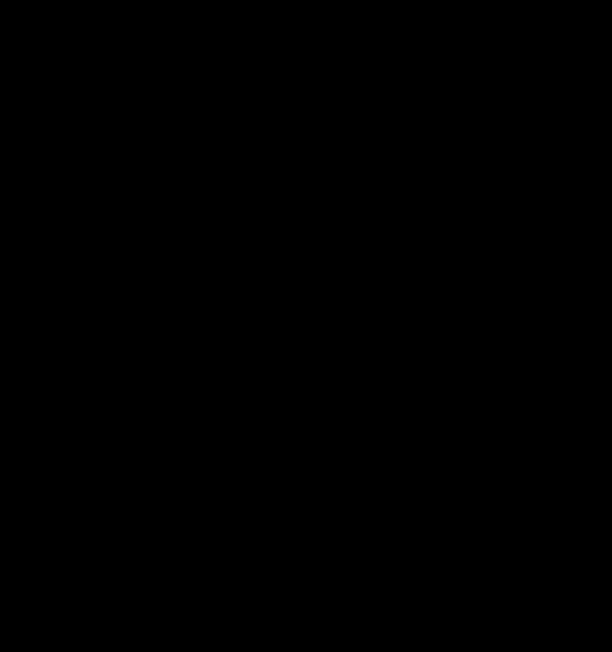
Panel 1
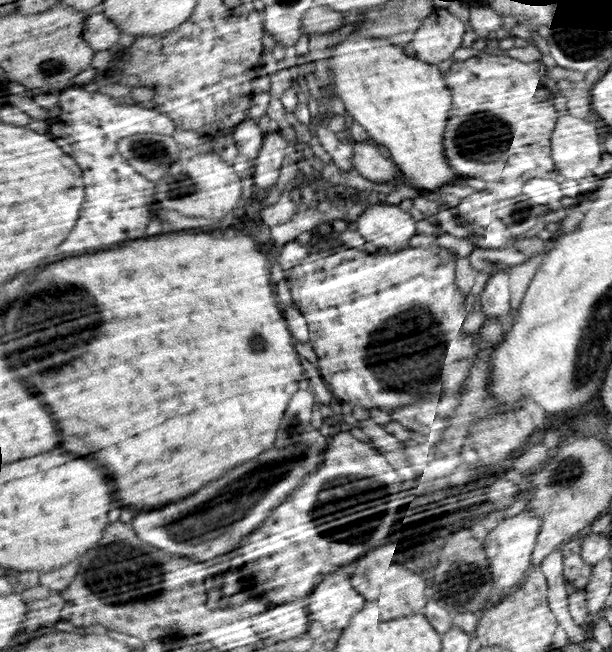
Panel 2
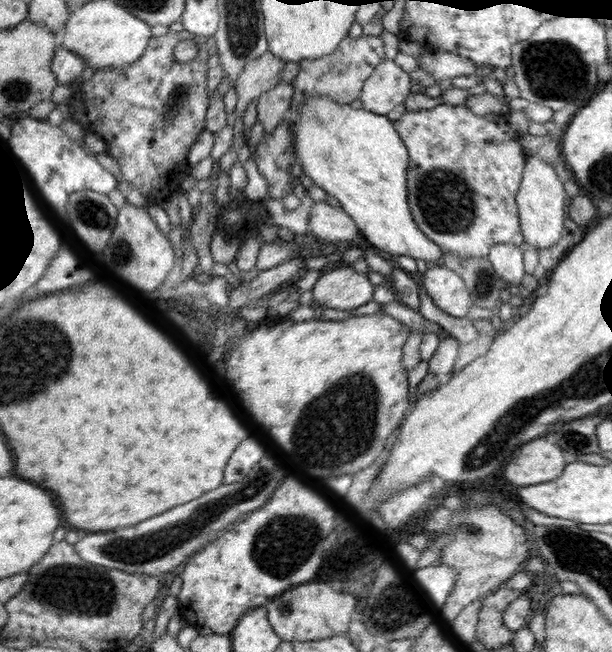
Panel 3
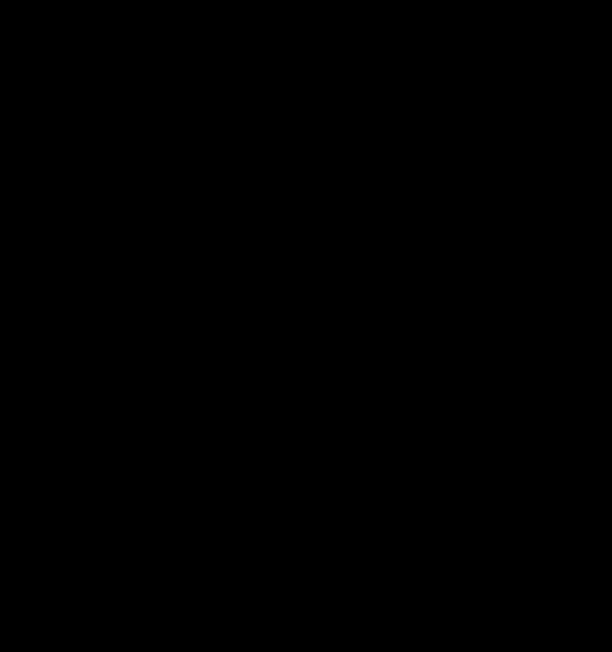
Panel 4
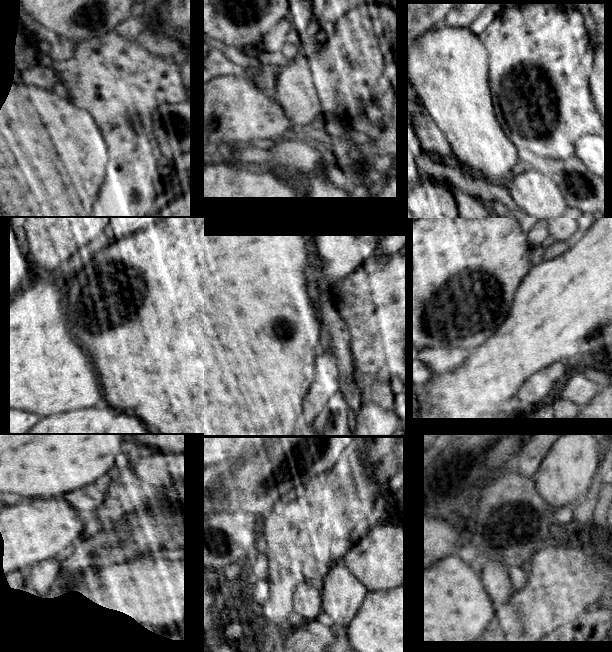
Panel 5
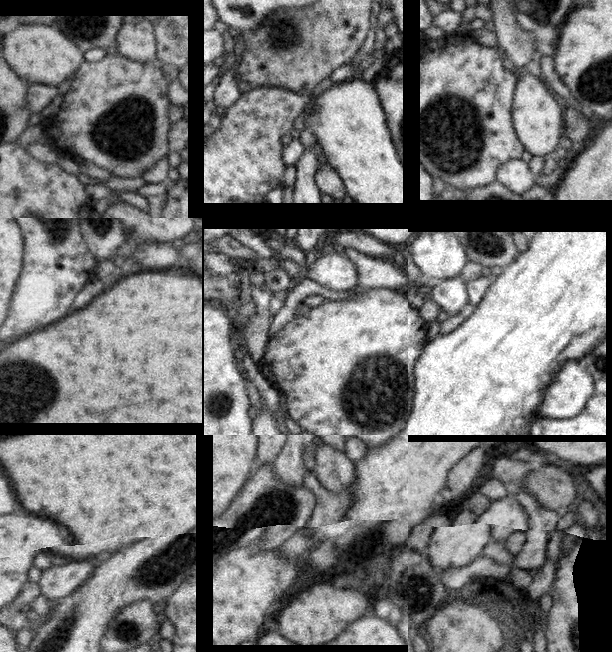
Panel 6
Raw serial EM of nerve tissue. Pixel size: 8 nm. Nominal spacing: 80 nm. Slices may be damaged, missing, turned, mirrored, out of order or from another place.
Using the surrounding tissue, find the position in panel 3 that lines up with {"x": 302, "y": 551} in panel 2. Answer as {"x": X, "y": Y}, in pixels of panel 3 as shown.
{"x": 236, "y": 579}

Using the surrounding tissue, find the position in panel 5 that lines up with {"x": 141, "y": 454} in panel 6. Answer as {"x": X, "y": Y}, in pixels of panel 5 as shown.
{"x": 218, "y": 378}

